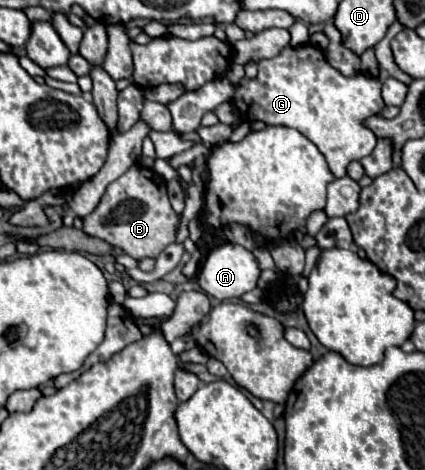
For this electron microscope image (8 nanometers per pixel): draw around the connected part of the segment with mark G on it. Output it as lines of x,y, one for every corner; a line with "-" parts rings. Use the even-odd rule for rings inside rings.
303,44
303,46
295,46
295,48
289,46
281,54
277,54
275,58
259,60
257,62
257,76
253,80
243,78
235,86
235,94
231,98
231,104
237,108
237,112
239,112
239,116
243,120
249,120
249,122
261,120
267,126
289,126
289,128
299,130
325,156
331,174
335,178
343,178
345,168
347,168
349,162
361,160
363,156
371,154
373,148
375,148
377,136
367,126
363,126
363,122
369,116
379,115
384,108
385,104
381,96
381,88
380,81
369,78
369,76
365,76
361,72
355,74
355,78
347,78
345,74
339,74
339,70
335,70
327,62
323,50
319,50
313,44

